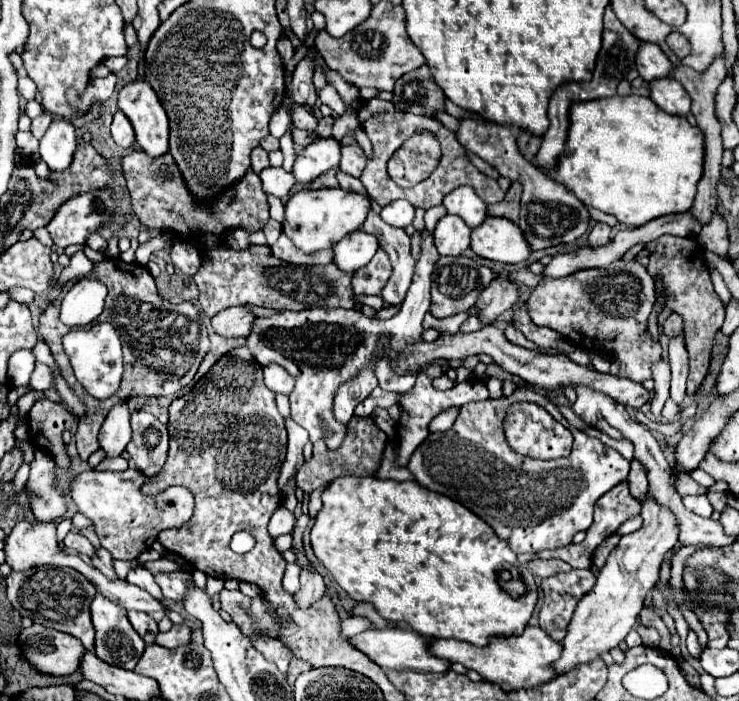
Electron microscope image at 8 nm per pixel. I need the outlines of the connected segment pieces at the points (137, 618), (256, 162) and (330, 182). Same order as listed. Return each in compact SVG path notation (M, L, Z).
M128 612L128 620L130 620L132 628L142 636L142 640L146 642L146 646L154 644L156 634L158 634L158 624L156 624L148 614L142 614L142 612Z
M260 146L254 148L254 152L252 152L252 170L262 172L266 166L268 166L268 152L262 150Z
M330 170L330 172L326 172L326 174L322 174L318 180L314 180L312 184L310 184L310 188L314 188L314 190L320 190L320 188L338 188L340 184L338 184L338 180L336 180L336 170Z

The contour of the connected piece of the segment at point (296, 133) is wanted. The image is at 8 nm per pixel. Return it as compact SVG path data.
M294 128L294 130L292 130L292 136L294 136L294 144L296 144L296 146L300 146L300 148L304 148L304 146L312 144L312 142L318 138L318 134L316 134L316 132L304 132L304 130L298 130L298 128Z

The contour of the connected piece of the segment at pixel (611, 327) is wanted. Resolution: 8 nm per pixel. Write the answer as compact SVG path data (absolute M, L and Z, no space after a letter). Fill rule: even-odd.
M616 260L608 268L594 268L594 270L578 270L566 278L542 278L542 282L534 288L534 292L528 298L528 314L536 326L546 326L556 330L558 334L570 338L578 348L584 348L588 352L600 350L608 356L616 356L620 362L620 376L630 378L634 382L644 382L652 378L652 364L654 360L662 360L662 346L646 334L648 328L648 316L652 312L652 306L656 302L654 294L654 280L646 272L640 262L622 262Z

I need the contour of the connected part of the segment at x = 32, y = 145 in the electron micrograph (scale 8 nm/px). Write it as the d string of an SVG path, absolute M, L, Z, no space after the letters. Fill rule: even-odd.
M18 131L16 134L16 144L32 161L40 160L39 141L32 135L31 132Z

